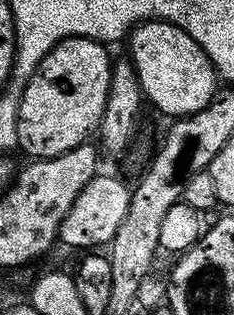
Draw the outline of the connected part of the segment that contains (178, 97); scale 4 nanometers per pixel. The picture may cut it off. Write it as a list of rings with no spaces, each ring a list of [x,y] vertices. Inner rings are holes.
[[[147,21],[138,24],[128,35],[130,43],[129,62],[134,69],[134,75],[138,78],[138,84],[142,90],[145,102],[154,106],[162,115],[171,117],[183,117],[199,113],[210,101],[216,92],[216,72],[210,65],[210,58],[203,52],[196,41],[184,29],[180,29],[174,23],[161,21]]]

